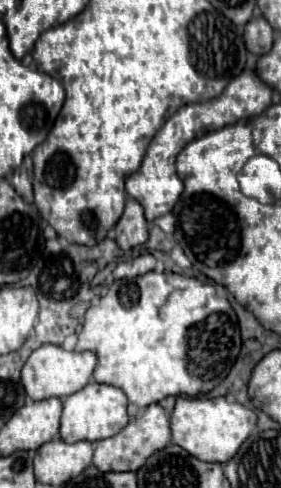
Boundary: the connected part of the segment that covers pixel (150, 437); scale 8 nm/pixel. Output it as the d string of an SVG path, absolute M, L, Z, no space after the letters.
M154 403L148 405L140 417L136 417L136 421L128 423L118 435L102 439L96 443L94 449L94 465L102 471L138 471L142 467L142 461L146 461L152 453L156 453L158 449L162 449L162 445L170 443L170 427L168 427L168 417L164 413L164 409Z

